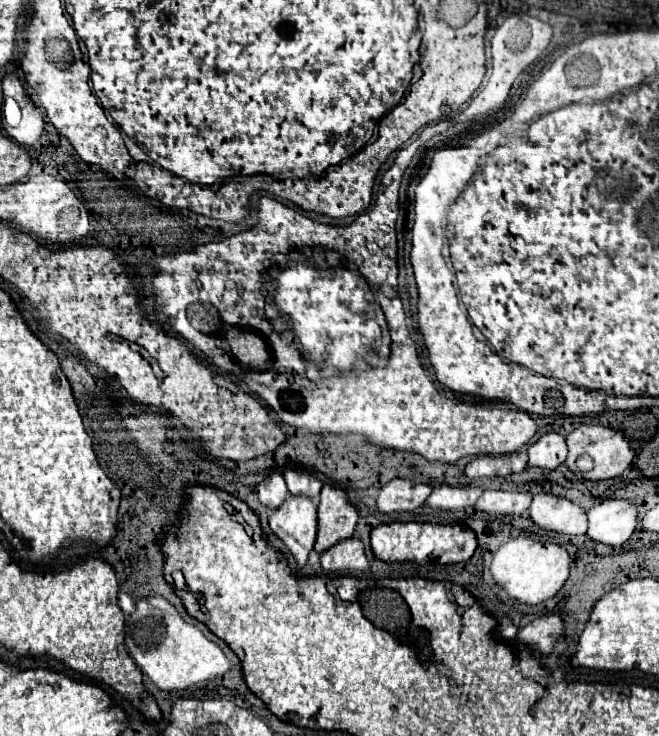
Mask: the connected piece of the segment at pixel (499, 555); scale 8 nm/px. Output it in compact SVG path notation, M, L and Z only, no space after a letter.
M511 539L501 545L491 561L491 575L497 585L515 601L525 605L539 605L551 599L569 577L569 555L555 543L541 543L531 539Z

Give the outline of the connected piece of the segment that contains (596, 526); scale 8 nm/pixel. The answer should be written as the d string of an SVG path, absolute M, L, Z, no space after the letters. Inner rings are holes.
M625 499L603 501L587 511L587 537L605 545L623 545L637 527L637 505Z

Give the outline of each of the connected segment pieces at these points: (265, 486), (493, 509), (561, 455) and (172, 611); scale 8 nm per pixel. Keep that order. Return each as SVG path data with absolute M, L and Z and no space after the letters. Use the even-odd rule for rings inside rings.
M271 473L265 477L265 481L261 481L257 485L257 497L259 501L269 507L269 509L277 509L283 505L283 501L287 499L287 485L281 473Z
M485 491L477 505L475 511L487 513L487 515L521 515L529 509L531 505L529 493L511 493L511 491Z
M547 433L527 449L529 467L541 467L541 469L555 469L561 465L567 457L567 445L565 437L559 433Z
M163 597L137 601L135 613L125 621L125 645L143 675L163 691L185 691L231 671L231 663L221 647L209 641L195 625L183 621L177 609Z

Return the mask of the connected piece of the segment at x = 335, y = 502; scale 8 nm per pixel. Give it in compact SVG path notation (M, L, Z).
M323 485L317 519L319 519L319 529L315 539L315 553L321 555L333 545L353 537L359 515L339 487Z

